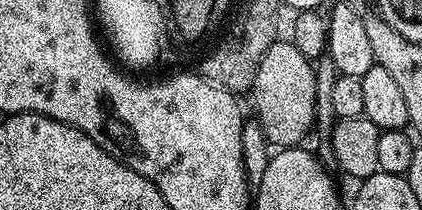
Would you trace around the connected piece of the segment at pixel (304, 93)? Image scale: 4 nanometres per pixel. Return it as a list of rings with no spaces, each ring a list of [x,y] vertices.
[[[292,42],[273,43],[260,58],[253,89],[254,115],[268,141],[280,149],[302,145],[315,120],[315,67]]]

